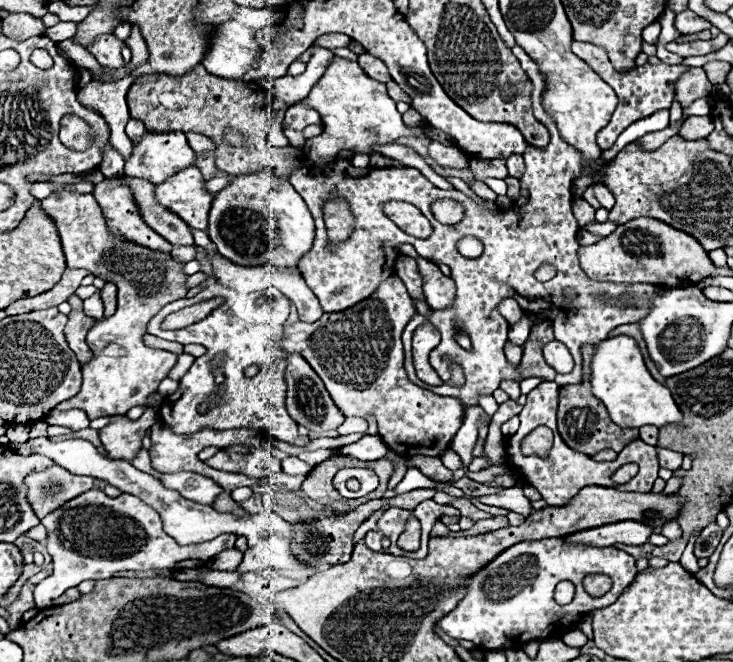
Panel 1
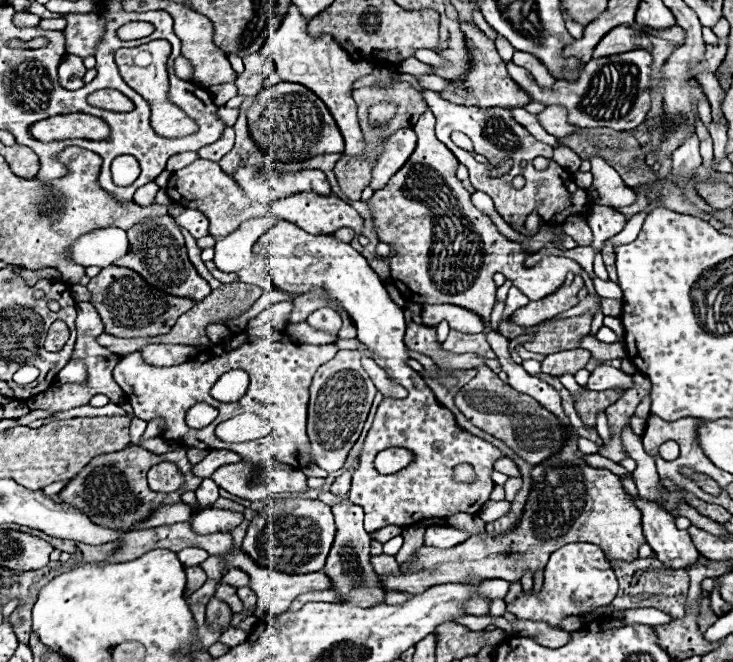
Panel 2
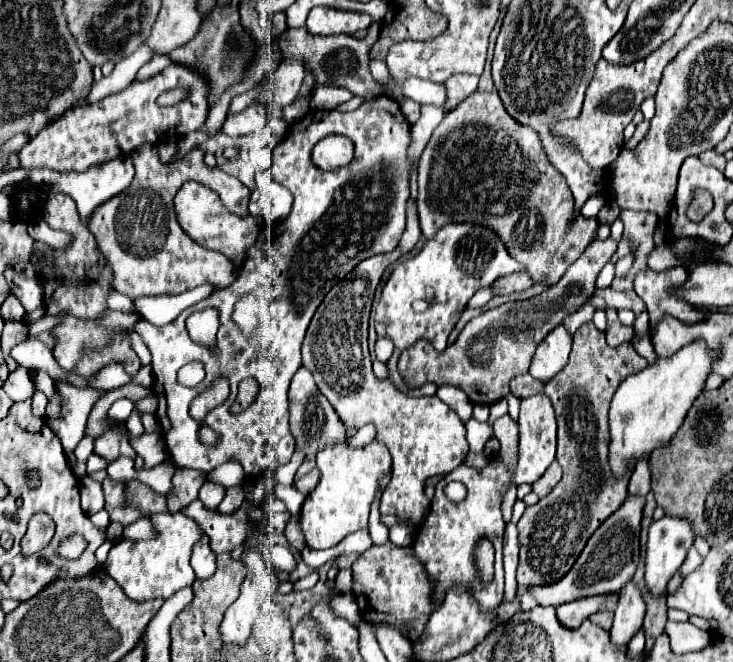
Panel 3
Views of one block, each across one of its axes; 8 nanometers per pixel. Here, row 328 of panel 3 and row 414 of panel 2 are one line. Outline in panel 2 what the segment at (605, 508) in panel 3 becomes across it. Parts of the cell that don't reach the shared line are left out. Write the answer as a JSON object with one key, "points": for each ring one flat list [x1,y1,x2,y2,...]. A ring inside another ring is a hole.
{"points":[[620,388,604,390,604,392,584,390,582,394,572,394,572,398,574,398,574,408,576,408,582,424,594,428,598,412,604,412,608,406,618,402,622,394,624,394,624,390,620,390]]}

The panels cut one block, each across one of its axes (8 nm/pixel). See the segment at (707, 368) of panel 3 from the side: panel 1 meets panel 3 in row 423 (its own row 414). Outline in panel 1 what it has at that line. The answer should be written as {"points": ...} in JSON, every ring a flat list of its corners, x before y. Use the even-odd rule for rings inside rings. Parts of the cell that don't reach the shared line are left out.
{"points":[[614,336,596,344,592,356,592,392,608,408,612,422,622,428,640,428,646,424,660,428,664,424,680,424,682,420,672,394,650,376,642,352,630,336]]}

